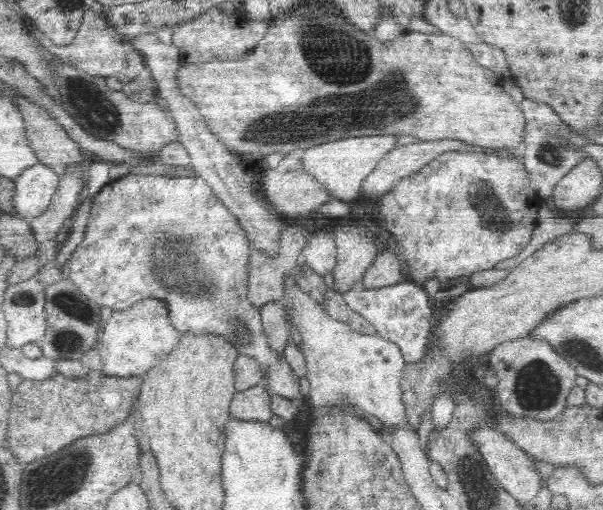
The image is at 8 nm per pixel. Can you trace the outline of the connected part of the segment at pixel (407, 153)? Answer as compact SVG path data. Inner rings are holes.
M444 139L444 140L434 140L434 141L416 141L415 143L404 145L404 146L396 146L392 150L389 150L380 162L378 162L378 166L376 169L364 180L364 184L362 186L362 190L360 190L360 197L379 200L381 197L386 195L392 188L402 179L408 177L410 174L414 174L414 172L420 171L424 166L427 166L432 162L432 160L436 160L438 155L442 153L446 153L448 151L460 151L468 152L468 151L482 151L482 152L491 152L491 150L485 150L484 148L480 148L479 146L472 146L471 144L466 144L461 140L454 139Z

